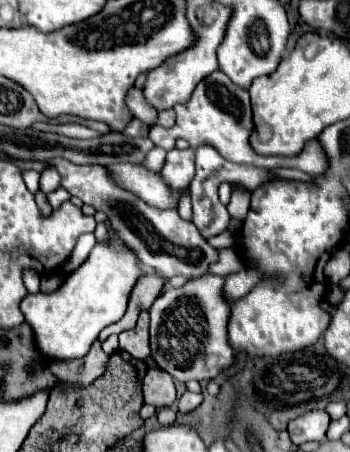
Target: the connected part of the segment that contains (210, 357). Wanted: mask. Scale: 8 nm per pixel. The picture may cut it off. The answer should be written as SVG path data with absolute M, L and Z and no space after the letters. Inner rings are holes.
M223 276L187 280L181 288L167 288L151 306L151 356L159 368L179 382L209 382L237 362L237 350L227 342L227 318L231 300L223 296Z

